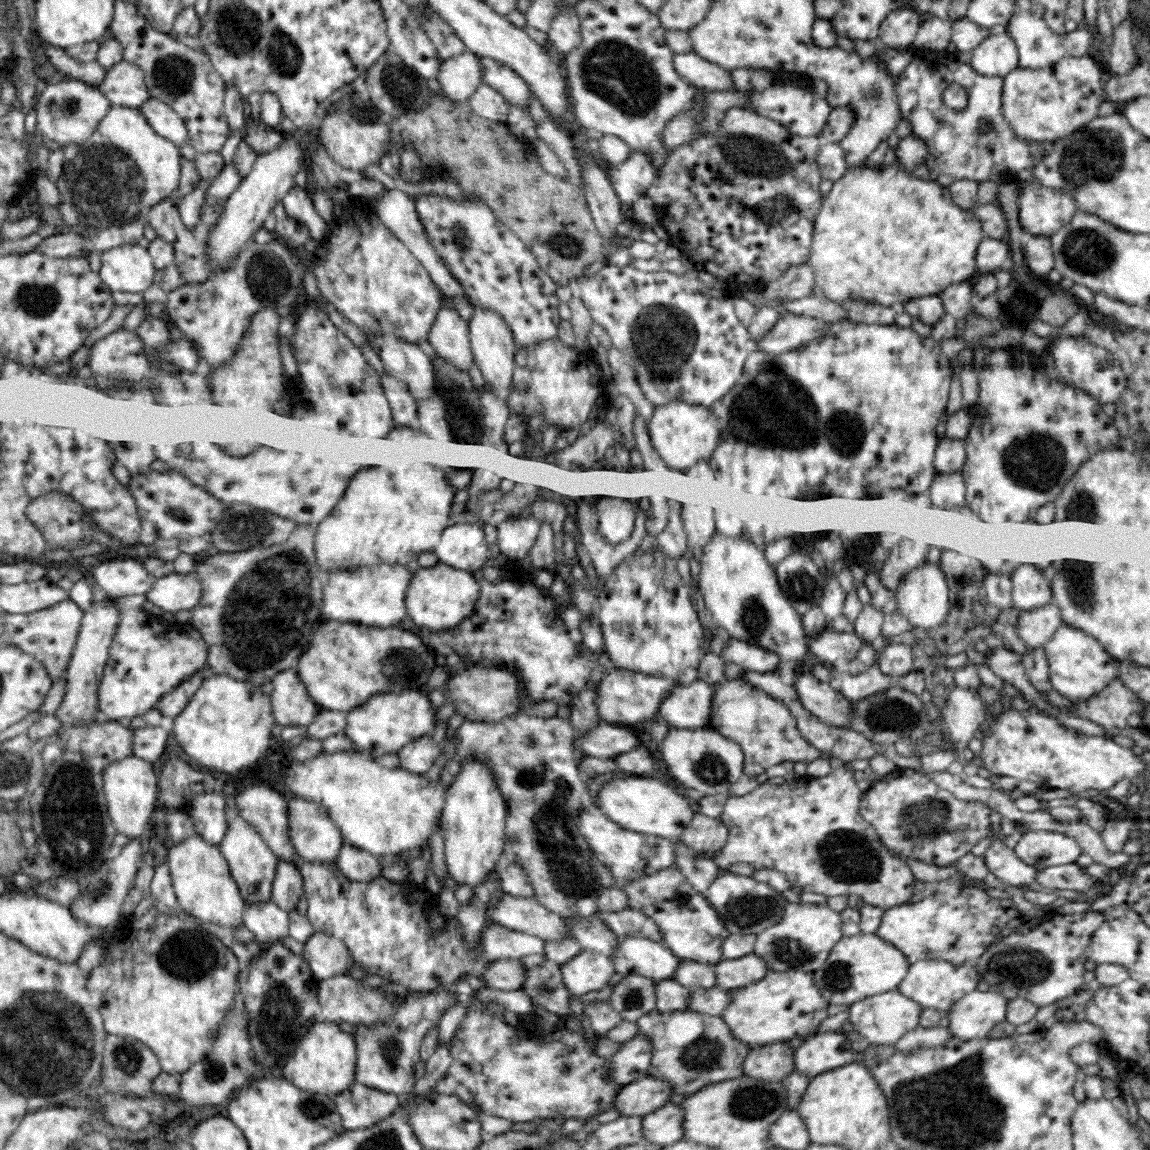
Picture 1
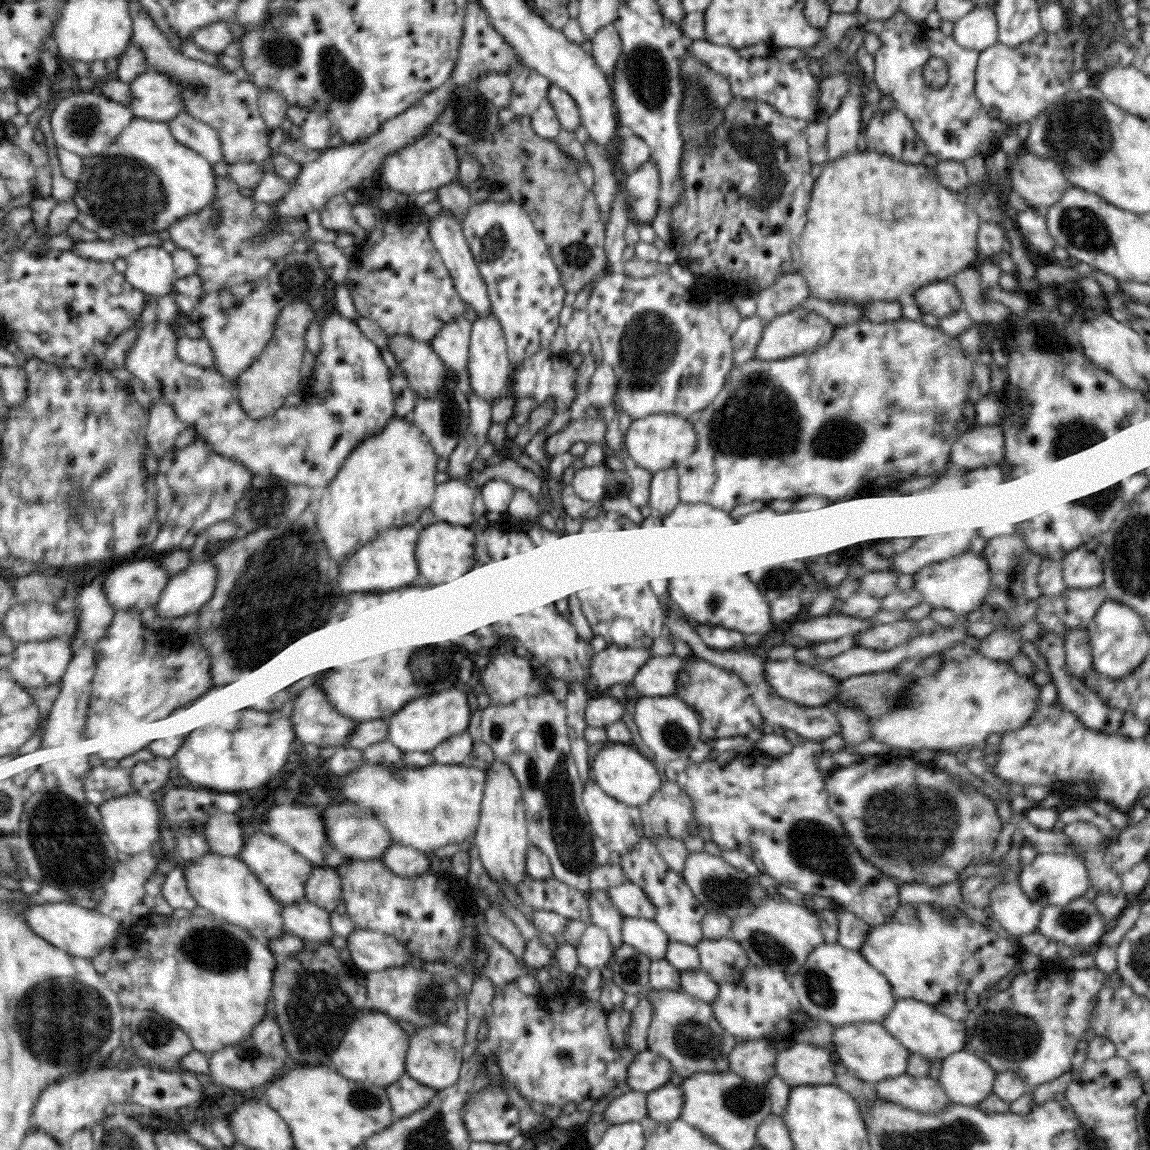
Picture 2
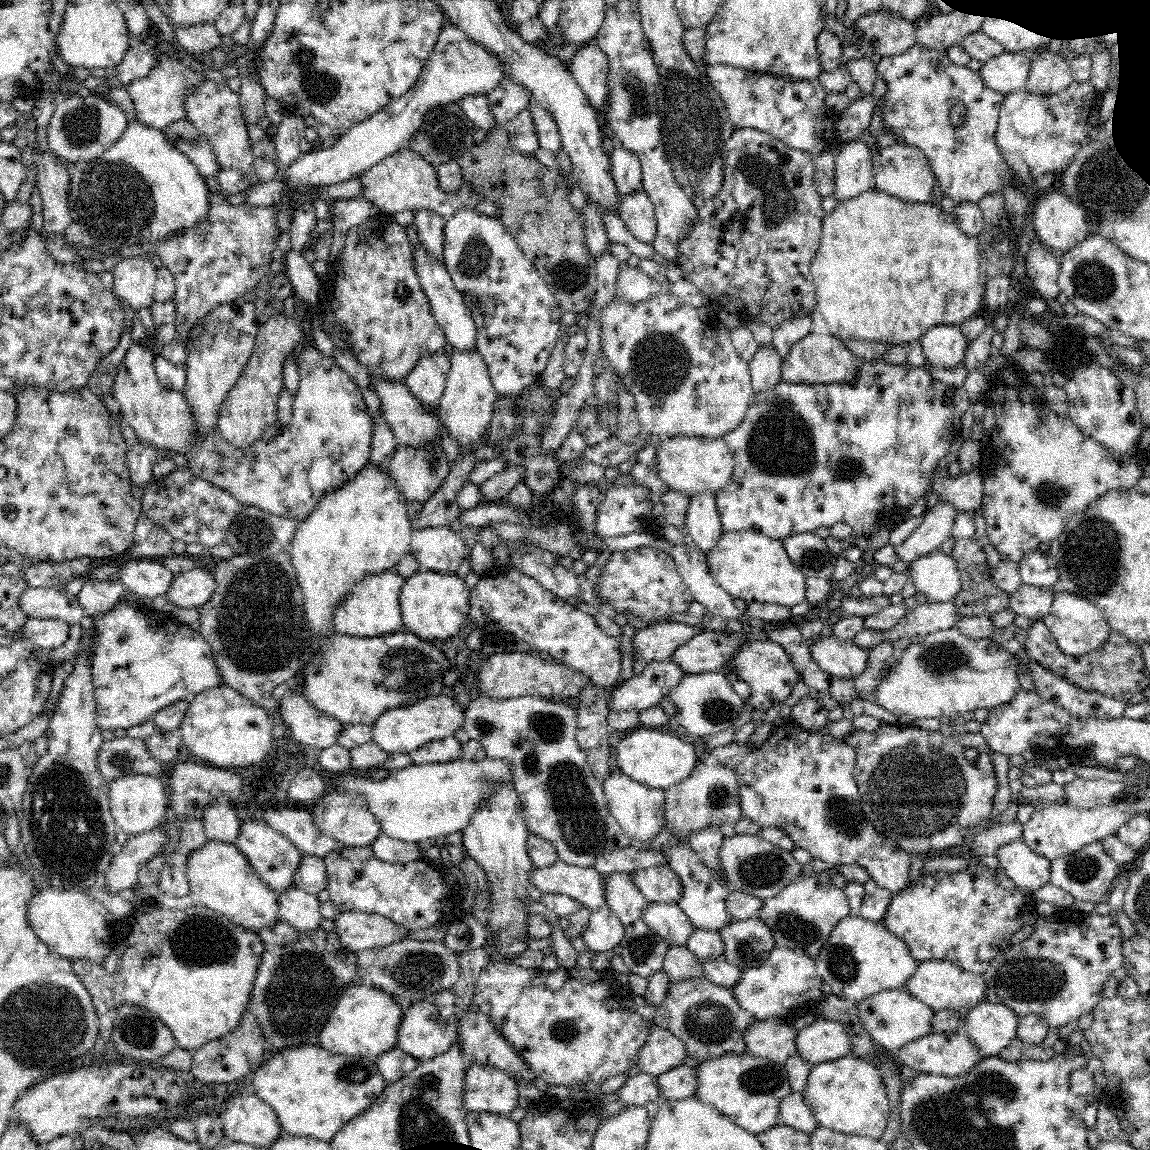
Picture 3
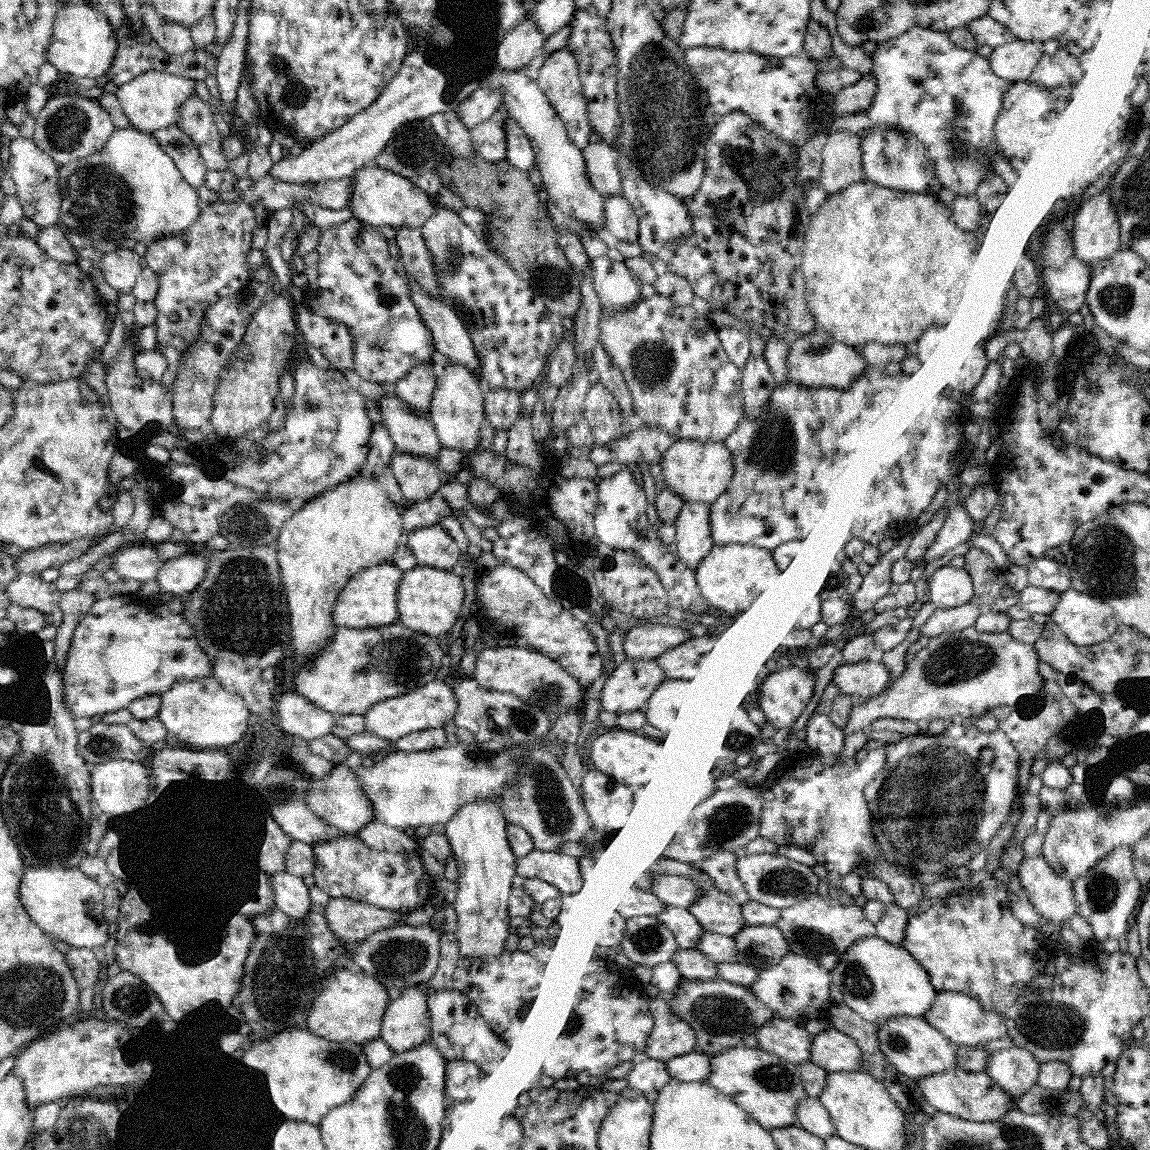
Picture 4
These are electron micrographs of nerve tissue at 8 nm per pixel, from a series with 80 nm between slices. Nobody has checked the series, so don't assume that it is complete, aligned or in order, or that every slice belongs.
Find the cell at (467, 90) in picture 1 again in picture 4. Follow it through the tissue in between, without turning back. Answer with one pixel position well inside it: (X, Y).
(478, 107)

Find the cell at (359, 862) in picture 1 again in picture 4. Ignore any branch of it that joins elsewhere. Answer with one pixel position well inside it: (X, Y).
(382, 838)

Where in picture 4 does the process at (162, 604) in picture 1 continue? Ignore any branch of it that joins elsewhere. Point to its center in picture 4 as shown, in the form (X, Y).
(180, 576)

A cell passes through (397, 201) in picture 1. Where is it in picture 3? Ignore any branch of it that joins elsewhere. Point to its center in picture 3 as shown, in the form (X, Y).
(448, 306)

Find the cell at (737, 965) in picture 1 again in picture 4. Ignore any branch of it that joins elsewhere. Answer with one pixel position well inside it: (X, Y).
(760, 946)

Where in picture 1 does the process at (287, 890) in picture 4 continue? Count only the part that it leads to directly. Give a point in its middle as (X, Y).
(265, 921)

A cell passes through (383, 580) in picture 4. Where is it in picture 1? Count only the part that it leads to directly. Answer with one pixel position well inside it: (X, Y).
(372, 594)

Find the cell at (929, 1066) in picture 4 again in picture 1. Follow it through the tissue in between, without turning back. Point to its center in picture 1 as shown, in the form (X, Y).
(886, 1017)

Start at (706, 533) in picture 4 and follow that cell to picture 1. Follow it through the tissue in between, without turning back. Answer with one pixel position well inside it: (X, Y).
(698, 516)

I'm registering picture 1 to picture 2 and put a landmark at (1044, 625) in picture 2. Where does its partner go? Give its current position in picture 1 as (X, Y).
(1003, 651)

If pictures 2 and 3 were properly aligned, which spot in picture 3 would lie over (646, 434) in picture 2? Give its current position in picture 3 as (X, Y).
(670, 455)

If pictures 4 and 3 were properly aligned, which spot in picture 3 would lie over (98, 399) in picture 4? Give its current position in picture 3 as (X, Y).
(113, 412)

